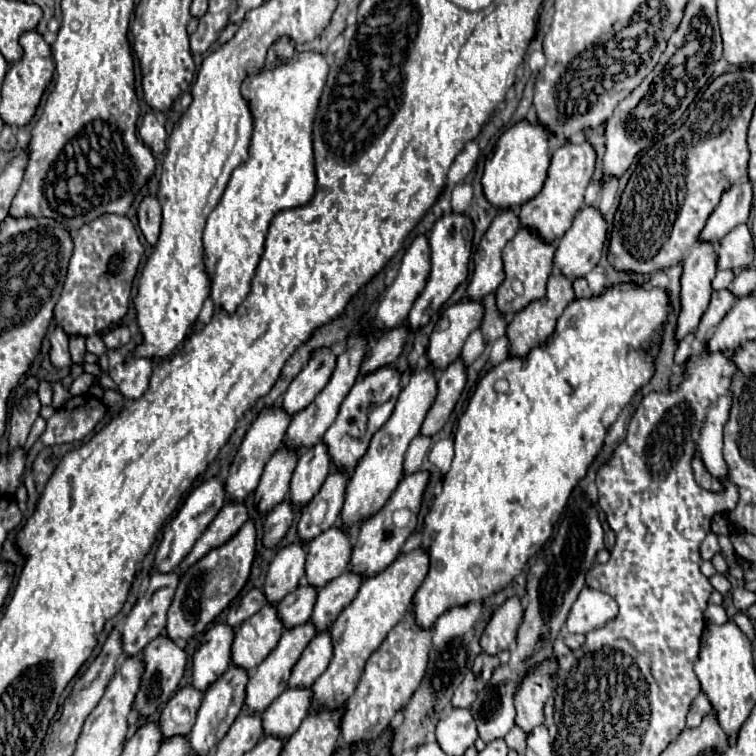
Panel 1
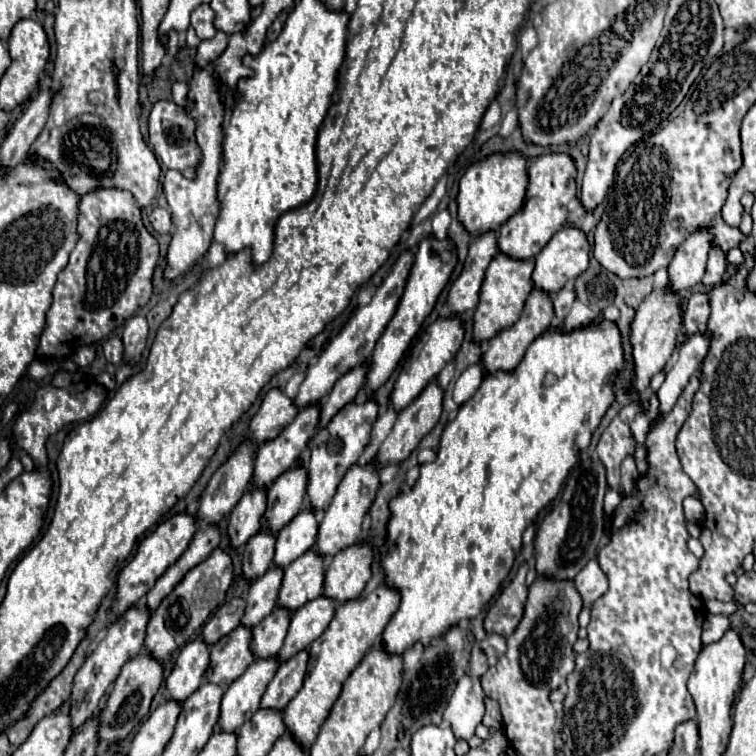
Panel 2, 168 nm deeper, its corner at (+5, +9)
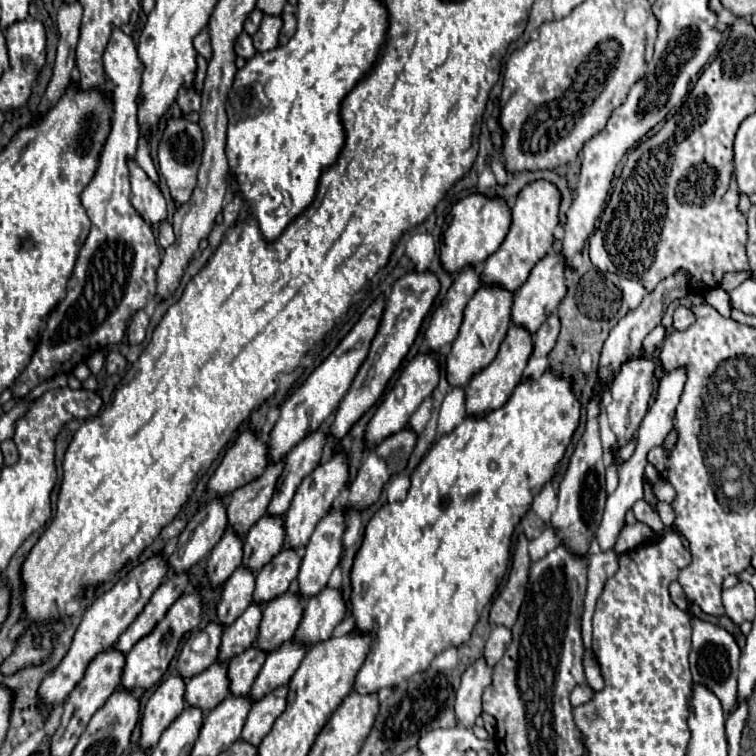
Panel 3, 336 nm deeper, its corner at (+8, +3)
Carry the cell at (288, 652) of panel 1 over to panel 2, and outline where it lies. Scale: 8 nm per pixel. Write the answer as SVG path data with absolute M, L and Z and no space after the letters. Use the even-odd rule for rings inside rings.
M268 657L266 661L254 661L242 677L226 687L220 707L220 729L224 731L238 731L244 721L252 717L256 709L260 709L262 693L266 685L272 681L274 673L280 667L280 659Z

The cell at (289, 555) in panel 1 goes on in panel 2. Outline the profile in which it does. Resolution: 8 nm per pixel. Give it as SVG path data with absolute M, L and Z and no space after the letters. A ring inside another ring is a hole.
M270 565L270 569L252 583L246 597L246 613L242 617L242 625L258 625L276 607L278 589L282 589L282 573L284 569L278 569L278 565Z

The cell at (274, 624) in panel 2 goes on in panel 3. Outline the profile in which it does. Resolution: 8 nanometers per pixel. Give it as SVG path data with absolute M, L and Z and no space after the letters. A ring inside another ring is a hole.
M249 647L245 653L237 655L235 659L229 661L227 665L227 677L229 677L229 693L231 695L247 695L263 661L265 653L259 651L257 647Z

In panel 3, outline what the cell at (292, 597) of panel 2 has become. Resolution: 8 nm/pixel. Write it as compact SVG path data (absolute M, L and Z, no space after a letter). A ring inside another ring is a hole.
M287 591L263 607L263 619L255 647L271 653L293 639L303 617L303 599L297 591Z

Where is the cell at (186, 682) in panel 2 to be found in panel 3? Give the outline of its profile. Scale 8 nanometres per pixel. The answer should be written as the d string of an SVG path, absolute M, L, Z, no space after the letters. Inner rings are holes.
M179 675L167 677L145 705L141 717L139 749L151 751L161 733L173 723L173 719L185 709L185 681Z

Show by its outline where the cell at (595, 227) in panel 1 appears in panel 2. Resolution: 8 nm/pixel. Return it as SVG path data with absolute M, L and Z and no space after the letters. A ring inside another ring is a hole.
M566 223L548 241L548 245L542 247L542 251L536 255L536 267L532 273L532 283L544 291L556 293L558 289L562 289L570 281L574 281L580 273L584 273L588 269L588 261L590 261L590 243L588 243L586 233L582 229Z

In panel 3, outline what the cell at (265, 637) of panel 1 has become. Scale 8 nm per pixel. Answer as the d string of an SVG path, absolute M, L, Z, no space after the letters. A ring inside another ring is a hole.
M215 663L185 683L185 701L187 705L199 707L203 713L207 713L229 695L227 687L227 667Z

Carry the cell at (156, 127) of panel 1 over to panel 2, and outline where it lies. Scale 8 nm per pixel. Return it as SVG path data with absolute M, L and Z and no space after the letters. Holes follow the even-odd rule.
M158 101L152 105L148 115L148 133L150 145L162 161L162 169L178 169L186 177L194 177L194 167L200 159L200 149L194 141L194 121L178 107L174 101Z

